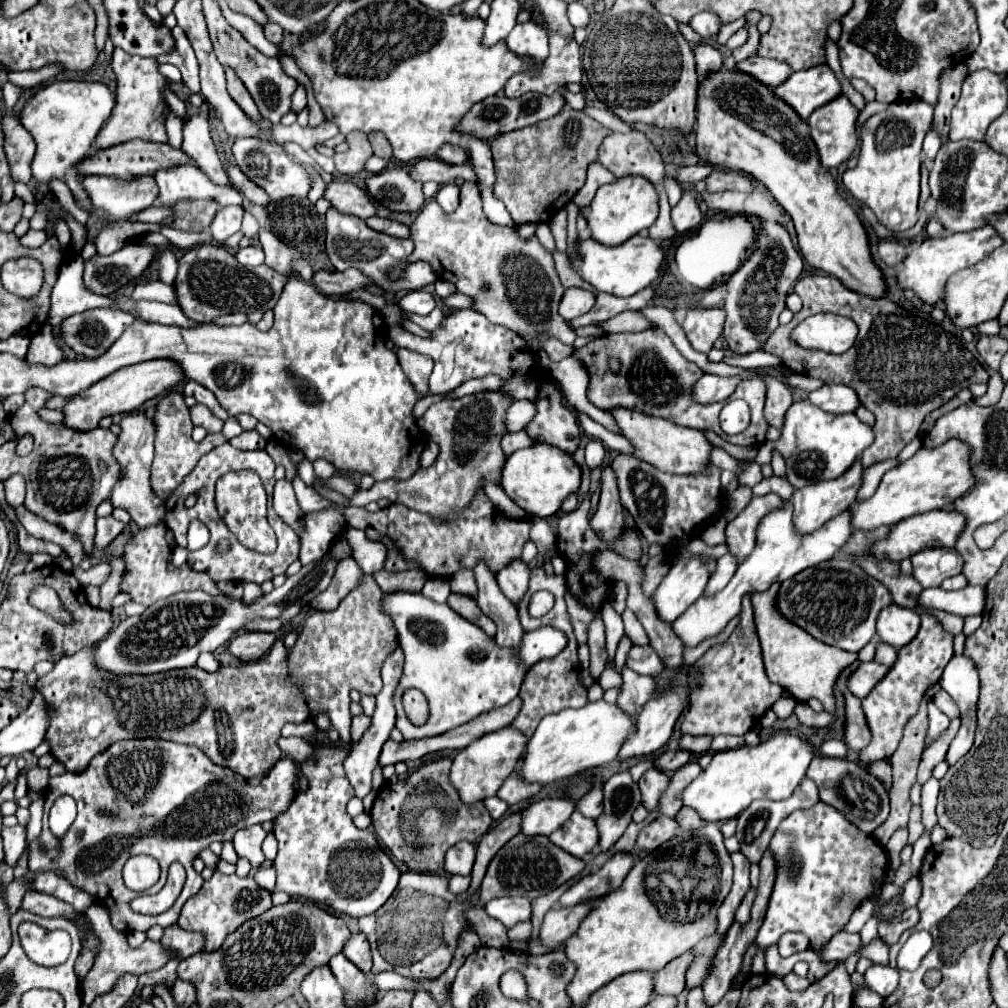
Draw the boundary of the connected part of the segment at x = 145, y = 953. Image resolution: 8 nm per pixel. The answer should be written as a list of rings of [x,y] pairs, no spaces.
[[[92,904],[88,910],[86,910],[86,916],[94,928],[94,932],[100,936],[102,940],[102,948],[100,952],[96,954],[96,960],[94,960],[94,966],[90,969],[88,974],[80,980],[80,990],[82,990],[82,1002],[89,1006],[92,1004],[92,1000],[100,994],[106,994],[114,982],[126,974],[126,972],[134,972],[134,974],[144,974],[144,972],[152,972],[152,970],[160,970],[162,966],[166,966],[172,958],[174,958],[174,952],[172,950],[166,950],[160,942],[154,942],[154,940],[146,940],[140,948],[130,948],[128,942],[126,942],[126,934],[120,934],[116,932],[112,926],[110,926],[110,920],[108,920],[108,914],[104,910],[104,906],[96,906]]]

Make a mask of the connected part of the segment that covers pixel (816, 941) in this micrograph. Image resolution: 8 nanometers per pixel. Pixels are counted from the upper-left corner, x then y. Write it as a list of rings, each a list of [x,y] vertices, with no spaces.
[[[824,802],[812,806],[810,810],[794,810],[788,818],[784,818],[784,822],[774,832],[768,850],[776,862],[776,880],[768,900],[764,922],[754,940],[754,974],[766,974],[766,948],[776,944],[784,932],[802,932],[810,938],[812,946],[826,944],[838,930],[842,930],[848,924],[852,912],[862,904],[864,898],[868,898],[874,892],[876,882],[886,876],[890,866],[884,848],[874,840],[874,836],[862,832],[858,826],[848,822],[848,818],[840,810],[836,810],[834,806],[826,806]]]

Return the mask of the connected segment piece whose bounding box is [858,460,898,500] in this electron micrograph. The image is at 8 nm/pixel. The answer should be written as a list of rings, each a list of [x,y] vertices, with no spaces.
[[[898,460],[876,462],[876,464],[872,464],[870,468],[866,468],[862,488],[858,490],[858,500],[866,500],[866,498],[870,498],[870,496],[876,492],[878,484],[880,484],[880,478],[884,476],[884,472],[886,472],[886,470],[890,470],[890,468],[894,468],[894,466],[898,466]]]

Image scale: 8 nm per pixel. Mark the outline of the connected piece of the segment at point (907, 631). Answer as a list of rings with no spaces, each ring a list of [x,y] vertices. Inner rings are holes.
[[[890,604],[880,610],[876,620],[876,632],[882,642],[898,648],[906,646],[920,628],[920,616],[914,610],[906,610],[898,604]]]

